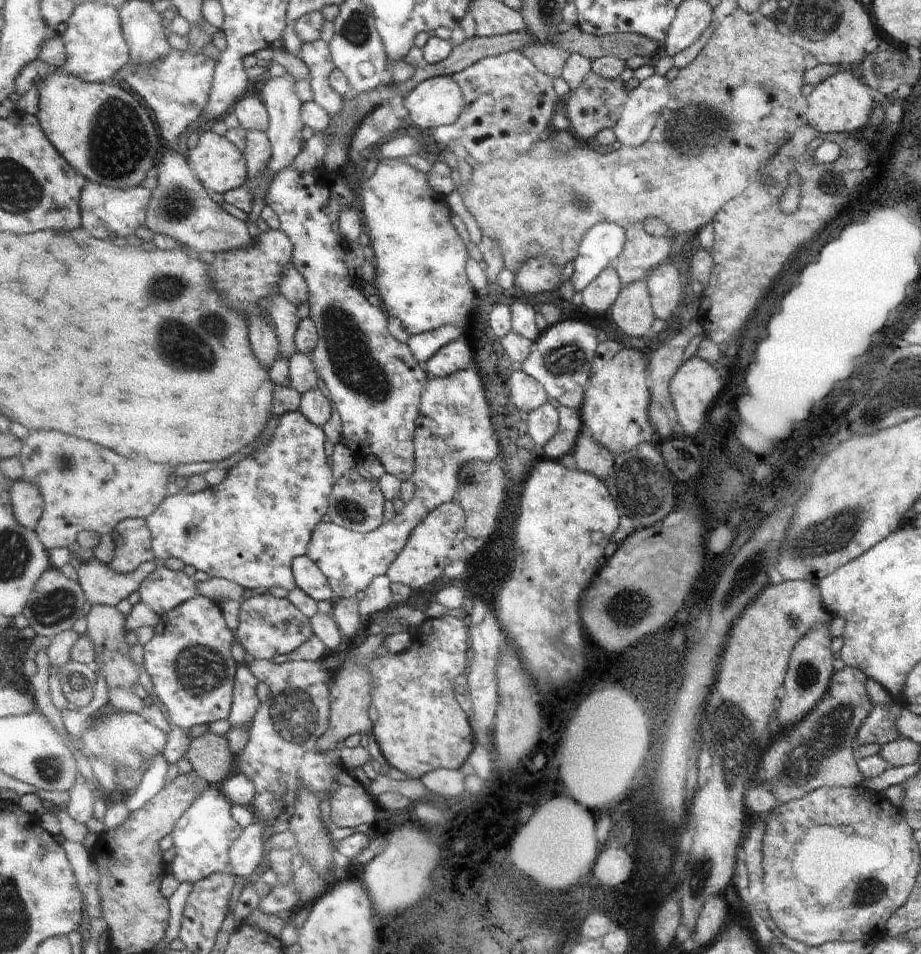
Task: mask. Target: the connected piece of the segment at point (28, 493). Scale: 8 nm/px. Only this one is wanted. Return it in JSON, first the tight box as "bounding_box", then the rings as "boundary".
{"bounding_box":[10,478,45,531],"boundary":[[[19,478],[11,484],[10,490],[11,503],[17,522],[21,526],[35,531],[45,512],[45,502],[43,502],[39,488],[33,482]]]}

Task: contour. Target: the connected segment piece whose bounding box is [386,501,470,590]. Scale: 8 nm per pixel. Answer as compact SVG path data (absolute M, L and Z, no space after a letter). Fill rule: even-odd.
M458 501L445 502L431 510L419 526L409 536L408 545L405 546L399 558L391 565L386 574L392 582L406 584L413 590L421 590L433 582L437 582L447 566L457 560L467 560L470 552L465 548L464 541L467 540L466 512Z

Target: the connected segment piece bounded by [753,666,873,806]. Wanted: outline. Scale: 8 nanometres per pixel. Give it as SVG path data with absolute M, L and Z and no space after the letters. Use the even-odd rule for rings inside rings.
M844 666L833 672L821 700L797 720L793 730L785 730L779 740L767 746L761 762L753 770L753 780L760 785L765 782L772 784L771 794L777 805L803 798L819 787L851 788L862 784L864 780L851 752L856 746L857 728L873 707L865 692L865 678L857 667Z

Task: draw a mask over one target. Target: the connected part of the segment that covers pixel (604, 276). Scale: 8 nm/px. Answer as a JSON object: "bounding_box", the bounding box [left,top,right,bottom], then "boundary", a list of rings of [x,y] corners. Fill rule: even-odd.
{"bounding_box":[582,266,623,314],"boundary":[[[611,266],[582,291],[583,304],[588,310],[603,314],[617,302],[623,286],[617,270]]]}

